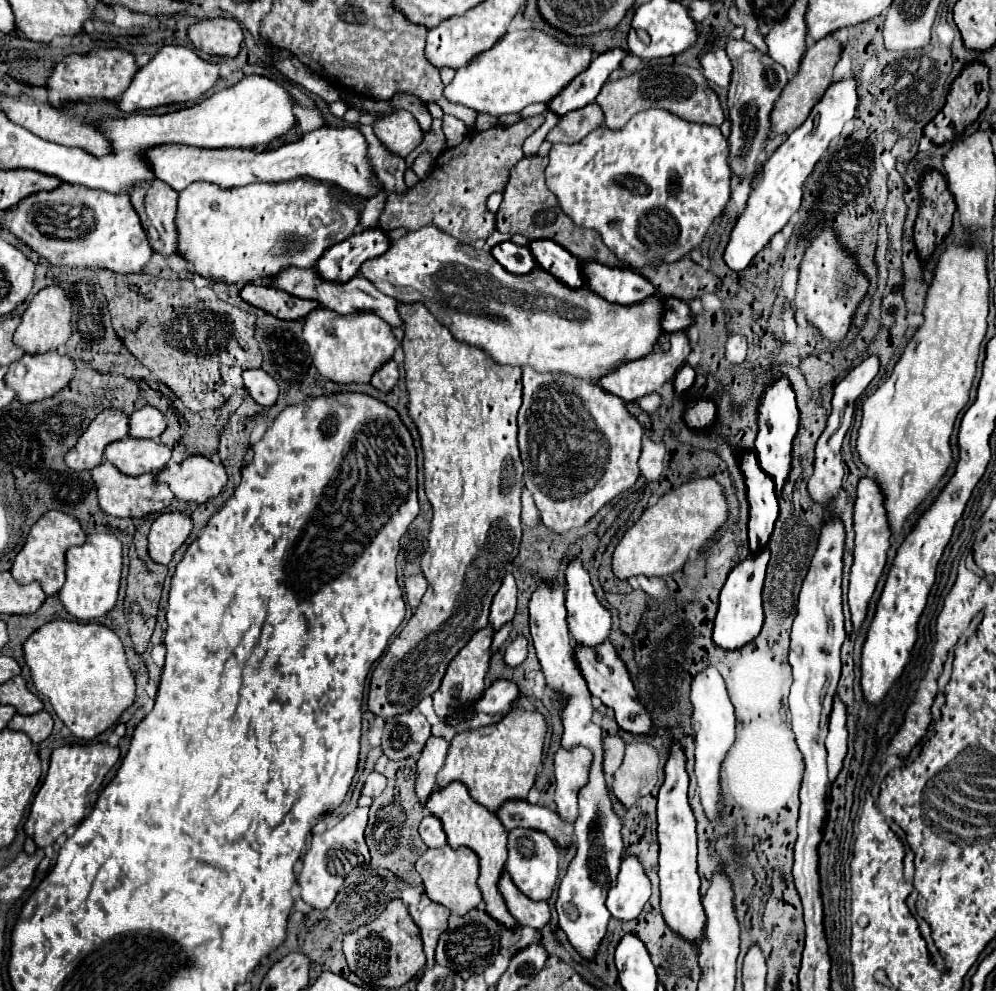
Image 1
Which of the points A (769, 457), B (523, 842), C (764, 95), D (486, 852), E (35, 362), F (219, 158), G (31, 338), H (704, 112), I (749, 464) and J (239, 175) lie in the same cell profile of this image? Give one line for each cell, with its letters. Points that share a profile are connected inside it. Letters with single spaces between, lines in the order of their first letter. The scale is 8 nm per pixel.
A
B
C
D
E
F J
G
H
I

